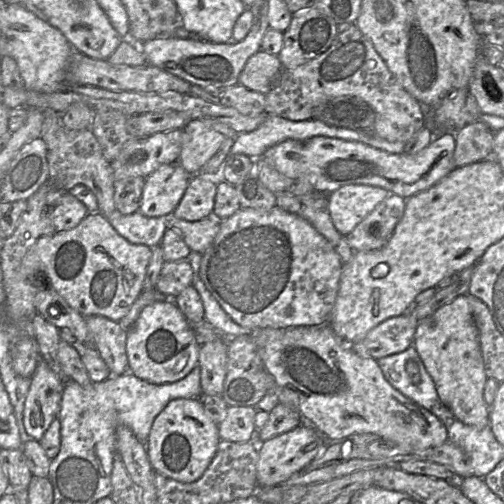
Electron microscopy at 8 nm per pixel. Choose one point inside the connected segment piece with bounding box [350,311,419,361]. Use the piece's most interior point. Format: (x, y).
(394, 335)

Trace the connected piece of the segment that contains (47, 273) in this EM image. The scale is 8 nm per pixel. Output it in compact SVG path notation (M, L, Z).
M92 212L70 230L38 238L24 256L21 268L29 280L43 275L49 285L84 317L99 315L118 322L142 292L151 256L152 249L149 246L130 243L118 234L106 217L99 212Z

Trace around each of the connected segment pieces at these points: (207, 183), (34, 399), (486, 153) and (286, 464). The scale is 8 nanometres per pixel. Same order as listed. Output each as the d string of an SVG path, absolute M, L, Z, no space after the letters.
M197 174L190 180L187 189L172 215L186 221L199 221L213 217L218 180Z
M40 360L31 376L31 384L24 402L23 426L30 439L40 441L51 422L57 418L65 382L50 369L44 360Z
M474 121L455 133L455 168L493 156L494 132L482 121Z
M310 424L302 425L271 438L259 442L257 462L257 489L279 485L286 482L293 474L299 472L317 458L327 443L320 433Z

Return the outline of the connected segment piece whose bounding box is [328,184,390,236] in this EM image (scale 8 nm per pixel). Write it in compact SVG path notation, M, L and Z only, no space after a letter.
M346 185L329 194L328 208L337 231L348 235L390 193L377 186Z

